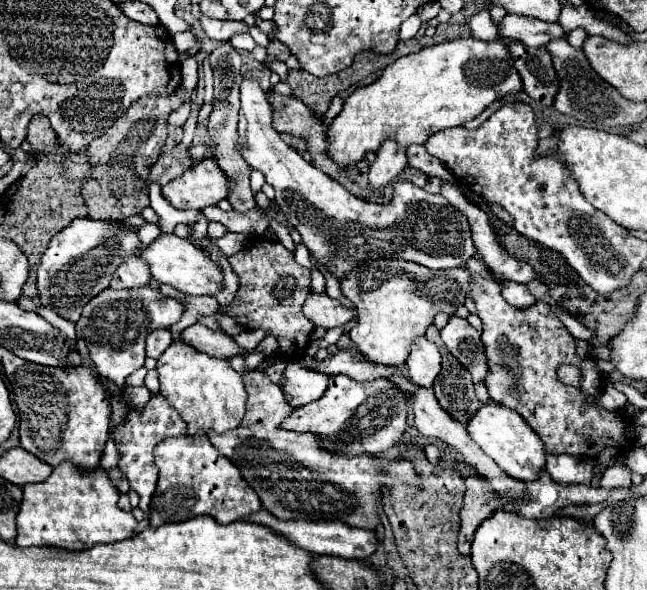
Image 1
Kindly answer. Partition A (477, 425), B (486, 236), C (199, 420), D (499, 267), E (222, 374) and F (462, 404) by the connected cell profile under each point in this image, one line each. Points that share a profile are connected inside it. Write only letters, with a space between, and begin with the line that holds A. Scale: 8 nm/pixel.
A
B D
C E
F

